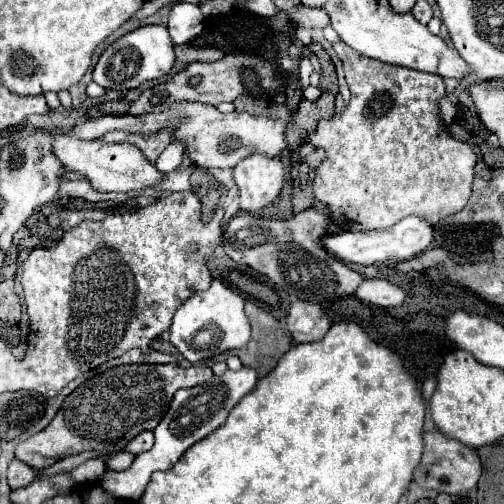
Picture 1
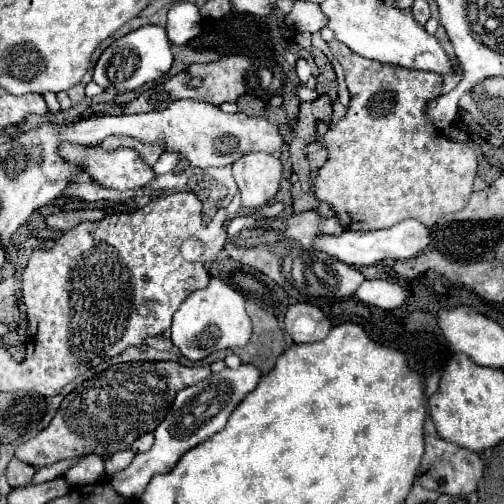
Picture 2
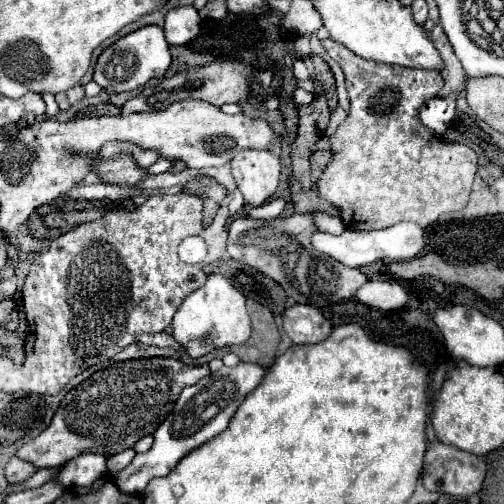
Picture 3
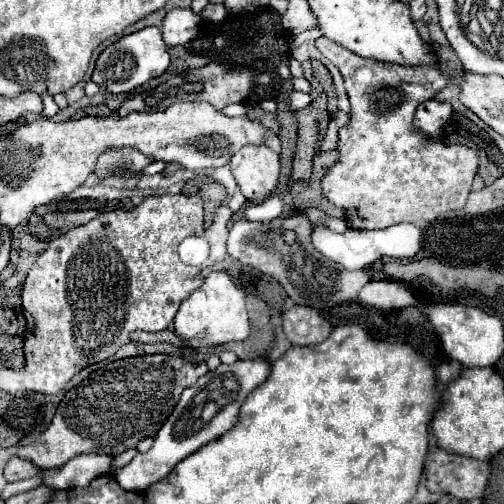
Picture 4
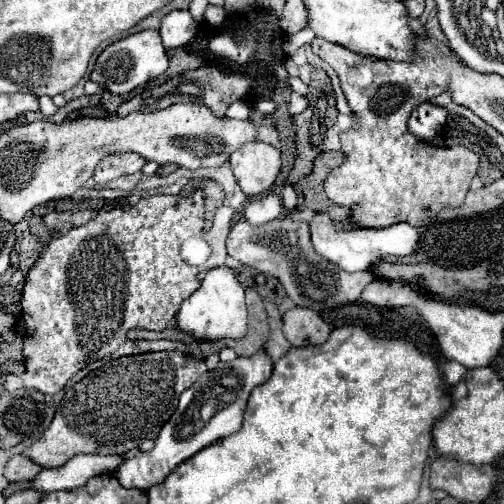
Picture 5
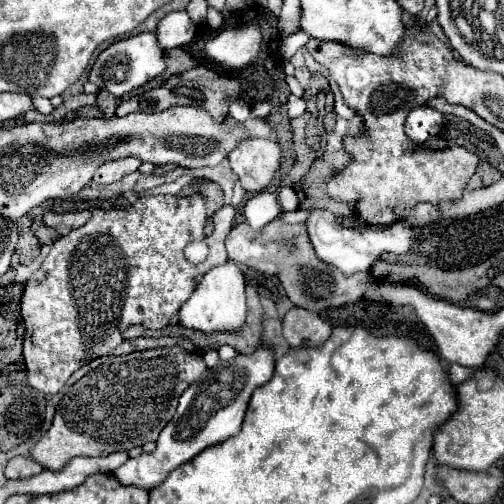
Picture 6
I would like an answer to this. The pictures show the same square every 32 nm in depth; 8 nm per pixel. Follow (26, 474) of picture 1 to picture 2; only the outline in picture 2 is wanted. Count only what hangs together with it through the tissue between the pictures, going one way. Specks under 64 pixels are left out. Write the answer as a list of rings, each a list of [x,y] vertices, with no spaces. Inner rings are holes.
[[[12,458],[8,462],[8,468],[6,468],[6,478],[8,478],[8,484],[12,488],[18,488],[18,486],[28,486],[32,476],[34,476],[36,468],[18,460],[18,458]]]

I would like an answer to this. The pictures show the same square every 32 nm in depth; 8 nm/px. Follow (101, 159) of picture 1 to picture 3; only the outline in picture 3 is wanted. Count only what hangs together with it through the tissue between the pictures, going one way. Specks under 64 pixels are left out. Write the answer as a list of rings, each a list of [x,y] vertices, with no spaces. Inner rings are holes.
[[[118,156],[116,160],[106,162],[100,162],[100,158],[96,158],[96,166],[92,172],[96,172],[102,182],[112,182],[118,186],[136,186],[146,178],[146,170],[132,164],[130,156]]]

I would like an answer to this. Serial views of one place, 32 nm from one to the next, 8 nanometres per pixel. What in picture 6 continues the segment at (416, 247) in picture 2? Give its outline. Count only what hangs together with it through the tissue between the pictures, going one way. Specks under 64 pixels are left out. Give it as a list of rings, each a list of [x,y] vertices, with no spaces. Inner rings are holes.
[[[310,210],[308,218],[306,218],[306,230],[308,230],[308,236],[310,236],[310,242],[316,250],[316,256],[336,268],[338,272],[350,276],[350,274],[356,274],[356,272],[366,272],[374,260],[378,260],[384,252],[392,252],[392,254],[404,254],[410,250],[410,244],[412,244],[412,238],[414,238],[414,232],[396,222],[392,224],[388,230],[356,230],[352,226],[344,226],[332,212],[328,210]]]

